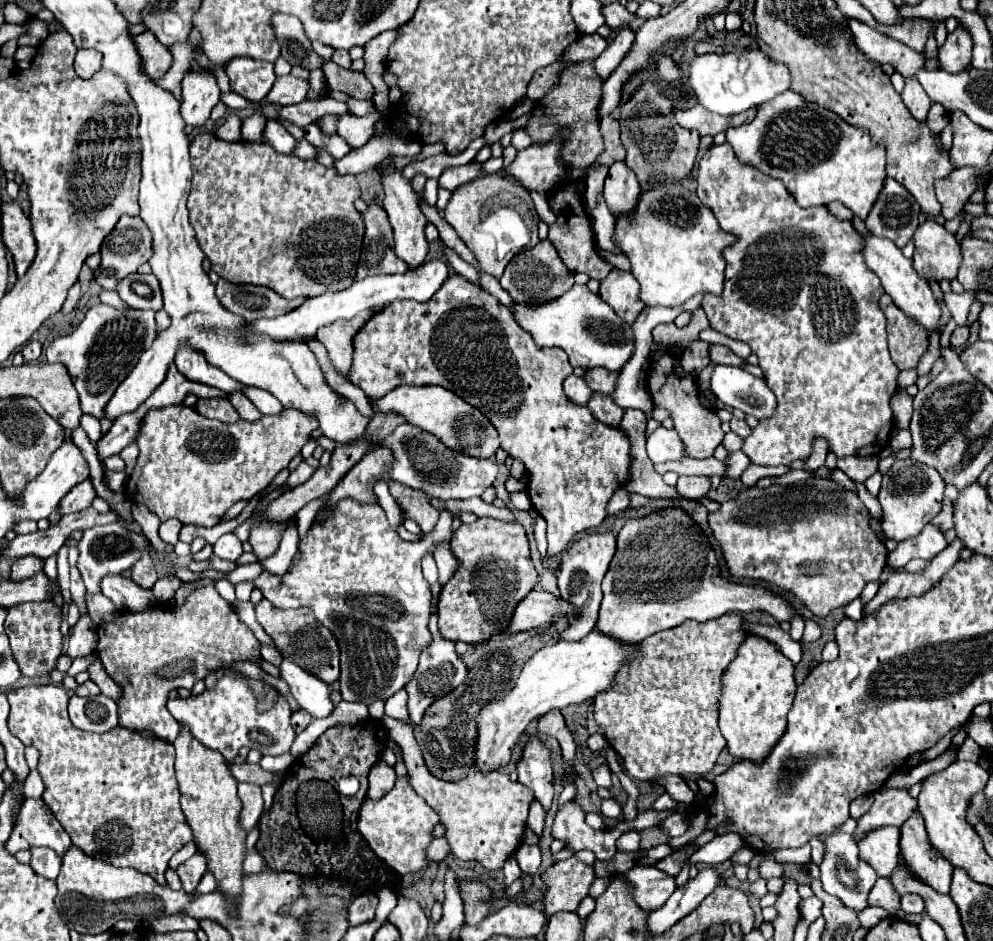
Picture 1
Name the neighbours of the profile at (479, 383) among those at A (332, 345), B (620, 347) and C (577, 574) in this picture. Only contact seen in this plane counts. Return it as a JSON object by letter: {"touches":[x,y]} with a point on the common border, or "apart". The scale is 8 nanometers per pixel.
{"A":{"touches":[353,344]},"B":{"touches":[536,344]},"C":{"touches":[573,540]}}

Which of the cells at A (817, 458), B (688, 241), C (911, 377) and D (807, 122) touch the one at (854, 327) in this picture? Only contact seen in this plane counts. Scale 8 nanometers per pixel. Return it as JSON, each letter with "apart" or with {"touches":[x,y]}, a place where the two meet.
{"A":{"touches":[814,440]},"B":{"touches":[724,231]},"C":{"touches":[897,379]},"D":{"touches":[772,177]}}

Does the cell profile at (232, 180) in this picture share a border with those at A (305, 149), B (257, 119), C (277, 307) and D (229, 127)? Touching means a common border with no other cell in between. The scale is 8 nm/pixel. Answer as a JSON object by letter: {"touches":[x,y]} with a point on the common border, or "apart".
{"A":{"touches":[304,158]},"B":{"touches":[252,141]},"C":{"touches":[265,286]},"D":{"touches":[225,139]}}

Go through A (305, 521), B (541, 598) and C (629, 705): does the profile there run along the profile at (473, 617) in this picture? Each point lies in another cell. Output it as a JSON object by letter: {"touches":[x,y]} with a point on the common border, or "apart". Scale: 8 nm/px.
{"A":"apart","B":{"touches":[517,607]},"C":"apart"}

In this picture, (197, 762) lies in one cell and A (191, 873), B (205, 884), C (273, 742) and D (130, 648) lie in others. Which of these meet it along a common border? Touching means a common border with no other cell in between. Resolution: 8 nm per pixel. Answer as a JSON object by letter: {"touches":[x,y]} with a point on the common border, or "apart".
{"A":{"touches":[206,857]},"B":{"touches":[214,877]},"C":{"touches":[203,743]},"D":{"touches":[177,733]}}

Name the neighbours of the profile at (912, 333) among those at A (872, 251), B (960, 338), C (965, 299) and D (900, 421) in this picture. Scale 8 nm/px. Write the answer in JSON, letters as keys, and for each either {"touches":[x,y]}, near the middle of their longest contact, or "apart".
{"A":{"touches":[907,313]},"B":"apart","C":"apart","D":"apart"}

